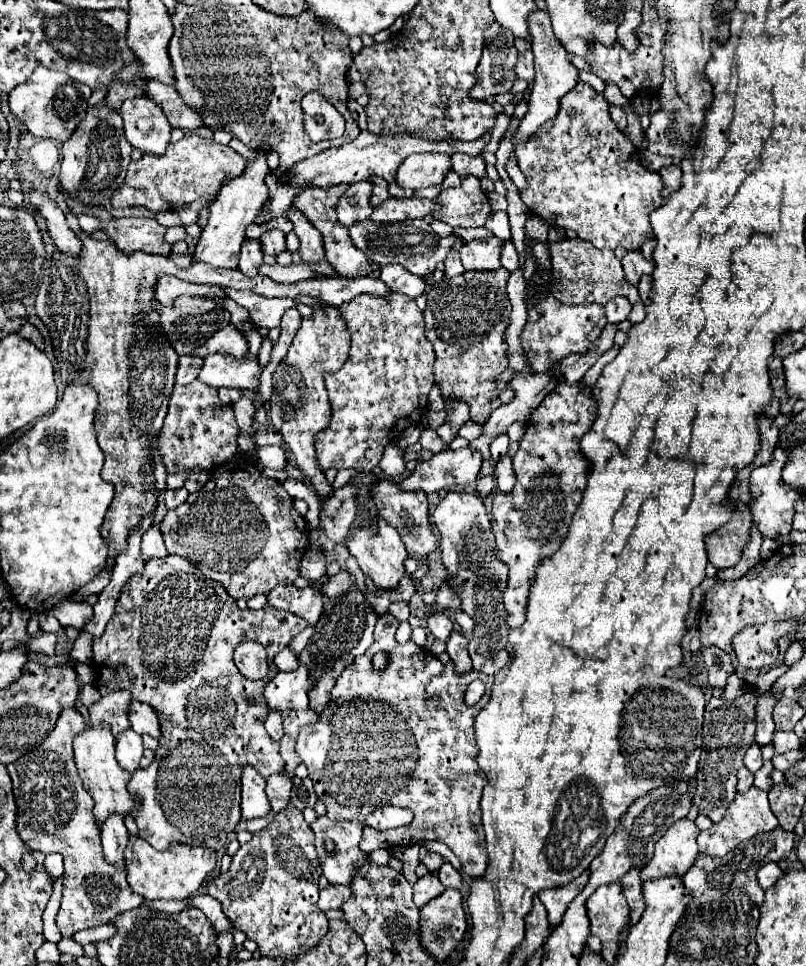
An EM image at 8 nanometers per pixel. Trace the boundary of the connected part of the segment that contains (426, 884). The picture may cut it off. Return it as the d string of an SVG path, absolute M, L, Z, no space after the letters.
M427 873L425 877L421 877L415 885L413 885L413 901L415 905L423 907L425 903L429 903L431 899L439 897L445 891L443 883L439 881L439 877L435 873Z

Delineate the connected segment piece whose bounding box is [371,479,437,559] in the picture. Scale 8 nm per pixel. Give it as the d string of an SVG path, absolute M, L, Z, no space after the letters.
M383 479L373 487L371 493L377 503L381 519L385 519L391 527L395 527L399 531L409 557L423 559L435 551L437 539L433 535L431 523L429 523L429 503L427 503L427 495L423 491L403 491L403 489L397 489L397 485L393 481Z

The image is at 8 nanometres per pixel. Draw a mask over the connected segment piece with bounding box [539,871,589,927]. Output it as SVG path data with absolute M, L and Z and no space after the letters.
M589 871L581 873L573 883L565 885L565 887L557 887L557 889L549 889L549 891L541 891L539 893L541 903L545 905L545 909L549 913L551 927L557 927L559 925L559 921L561 921L567 905L581 893L581 889L585 887L587 879L589 879Z

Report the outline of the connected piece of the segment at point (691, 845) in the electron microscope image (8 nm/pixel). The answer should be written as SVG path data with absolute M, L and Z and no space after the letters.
M683 817L671 825L655 845L655 855L649 865L641 869L641 881L665 875L685 875L699 855L697 835L699 827L689 817Z

